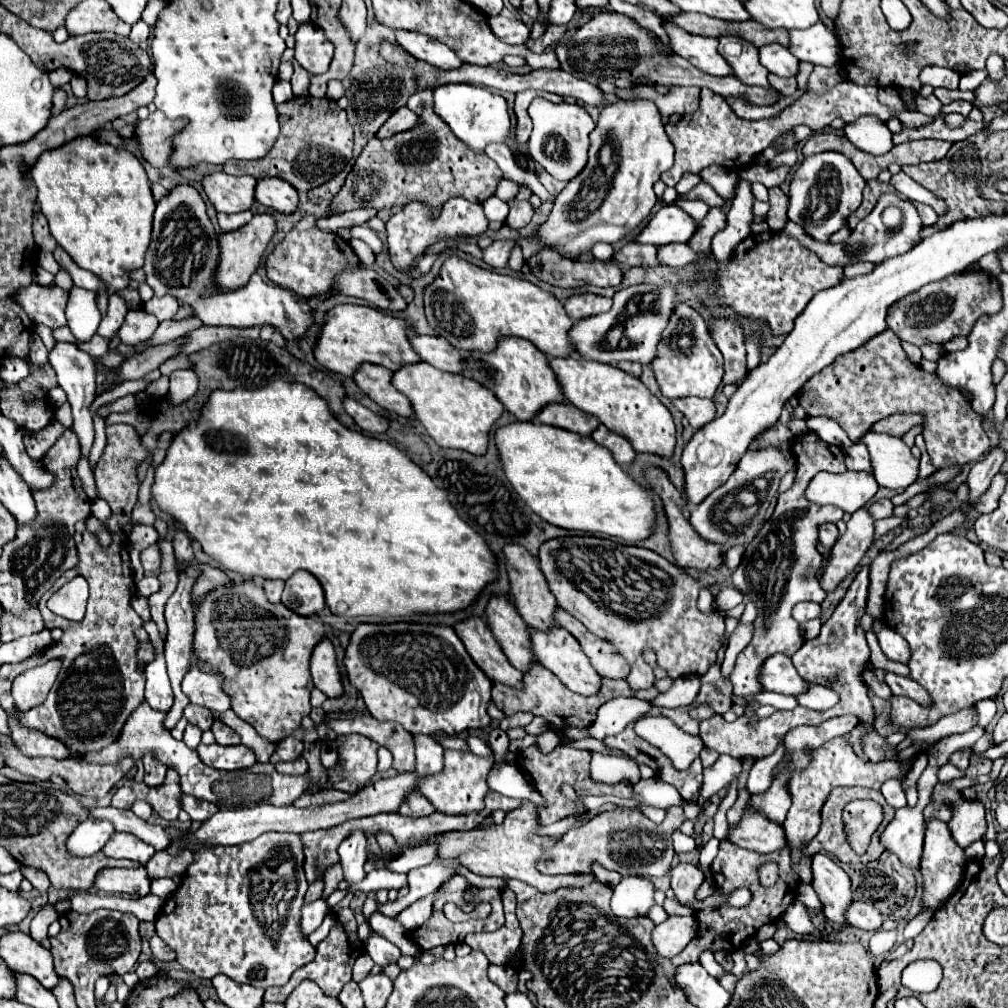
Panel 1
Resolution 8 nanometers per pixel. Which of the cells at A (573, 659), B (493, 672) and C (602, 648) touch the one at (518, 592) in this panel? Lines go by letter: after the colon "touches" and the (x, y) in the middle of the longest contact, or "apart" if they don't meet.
A: touches (542, 630)
B: apart
C: touches (554, 615)

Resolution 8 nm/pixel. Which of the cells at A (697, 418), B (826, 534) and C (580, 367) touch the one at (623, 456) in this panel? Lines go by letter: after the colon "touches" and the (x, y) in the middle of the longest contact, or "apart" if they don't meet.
A: apart
B: apart
C: touches (621, 435)

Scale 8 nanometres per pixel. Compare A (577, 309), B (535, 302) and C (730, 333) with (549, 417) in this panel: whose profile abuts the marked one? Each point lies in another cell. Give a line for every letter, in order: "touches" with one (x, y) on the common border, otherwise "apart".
A: apart
B: apart
C: apart

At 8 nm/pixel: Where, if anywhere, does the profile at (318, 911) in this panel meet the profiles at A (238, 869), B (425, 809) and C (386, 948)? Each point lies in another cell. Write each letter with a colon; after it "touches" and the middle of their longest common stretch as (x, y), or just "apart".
A: touches (300, 923)
B: apart
C: apart

